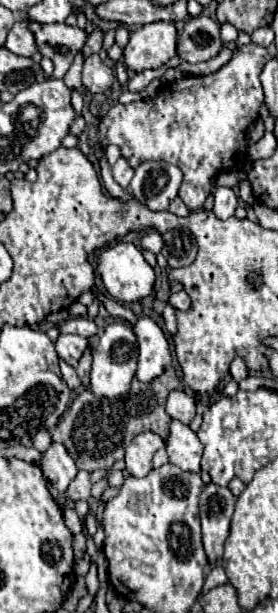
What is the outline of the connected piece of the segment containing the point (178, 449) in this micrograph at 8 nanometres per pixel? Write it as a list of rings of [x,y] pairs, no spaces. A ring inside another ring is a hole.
[[[170,422],[170,434],[166,438],[166,452],[168,460],[182,468],[184,472],[200,472],[200,458],[204,452],[202,442],[198,436],[182,422]]]

